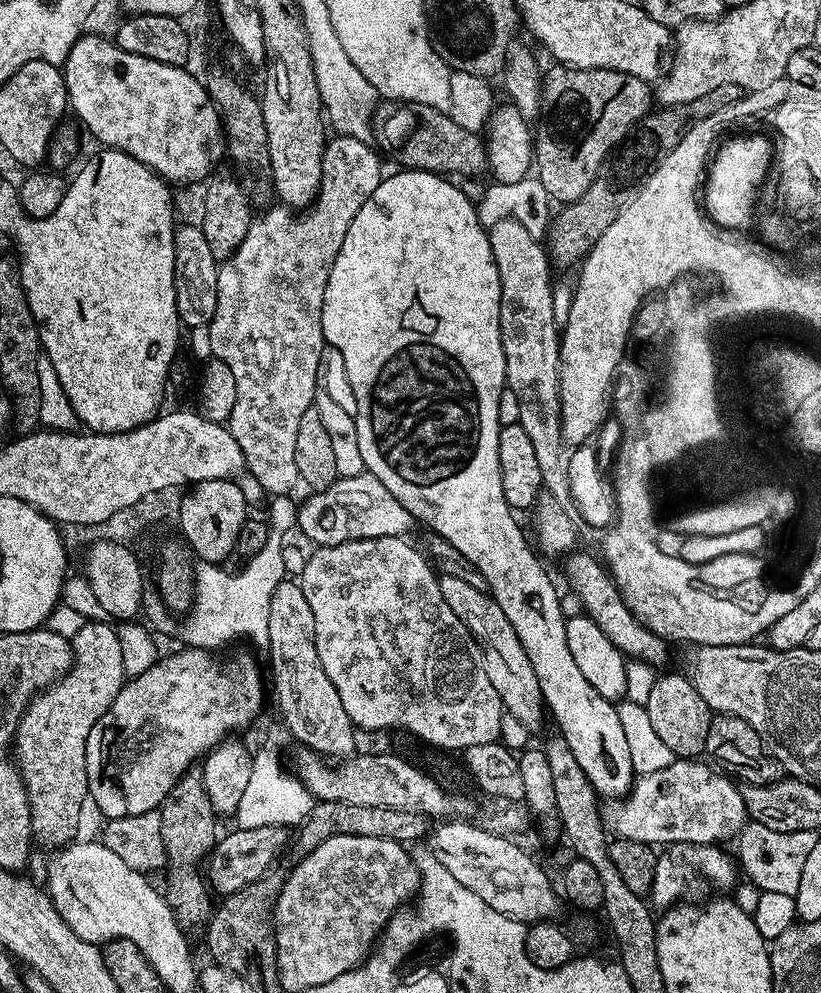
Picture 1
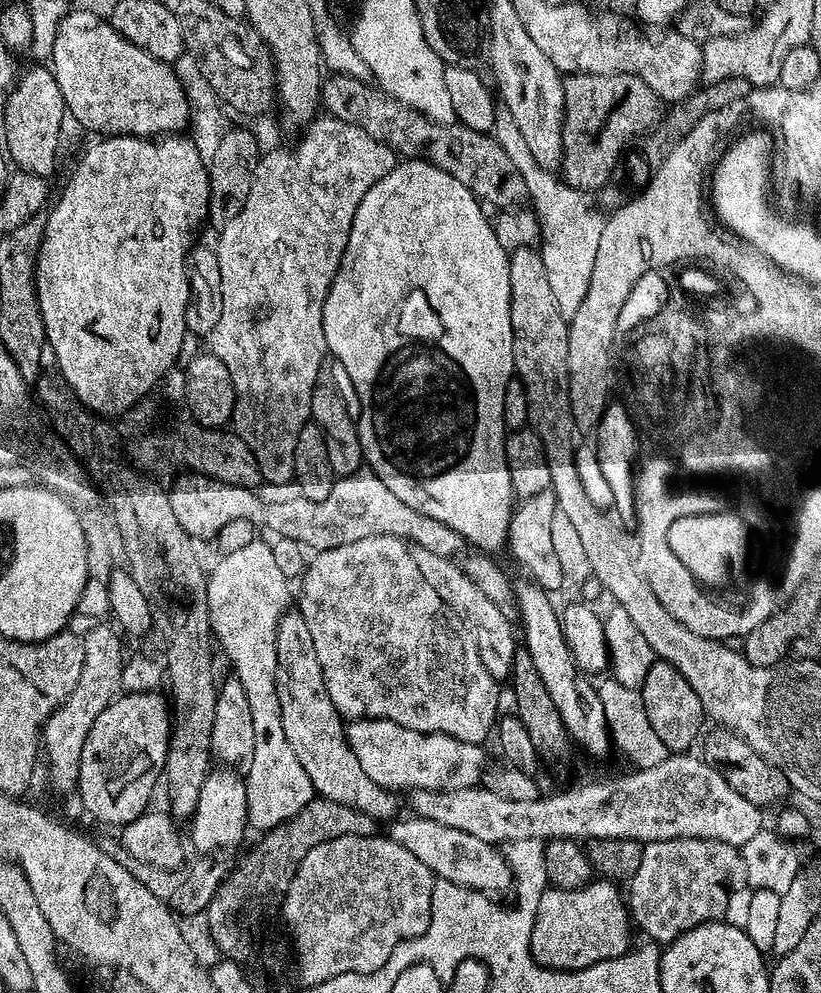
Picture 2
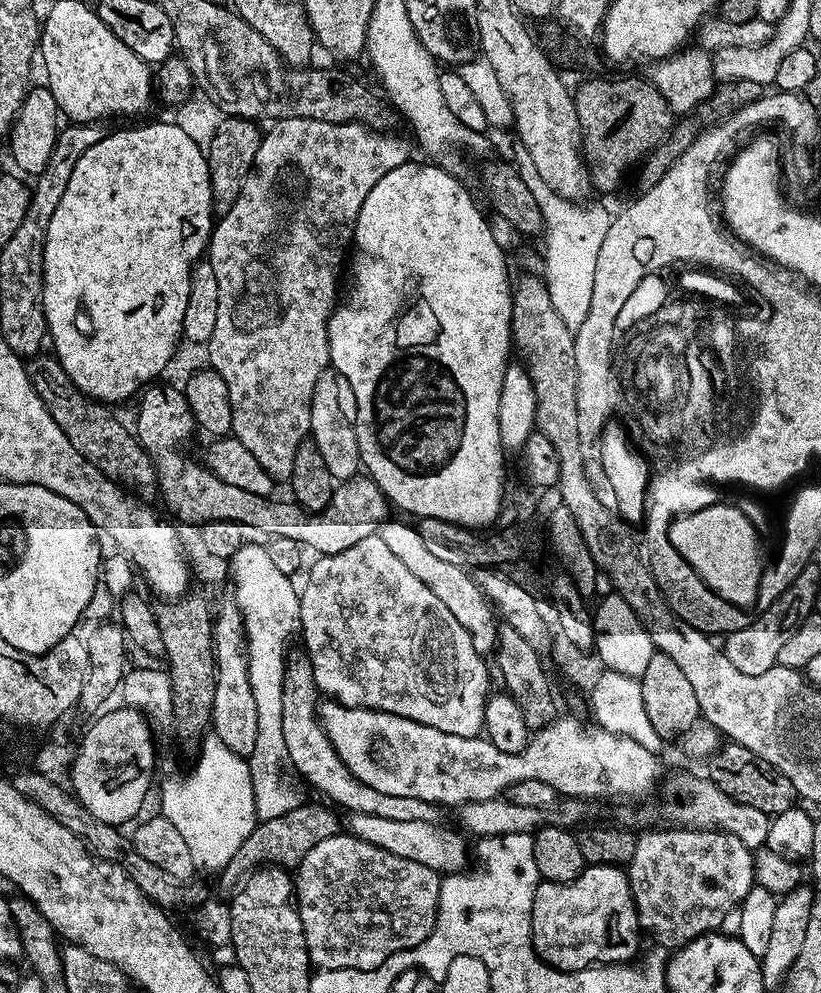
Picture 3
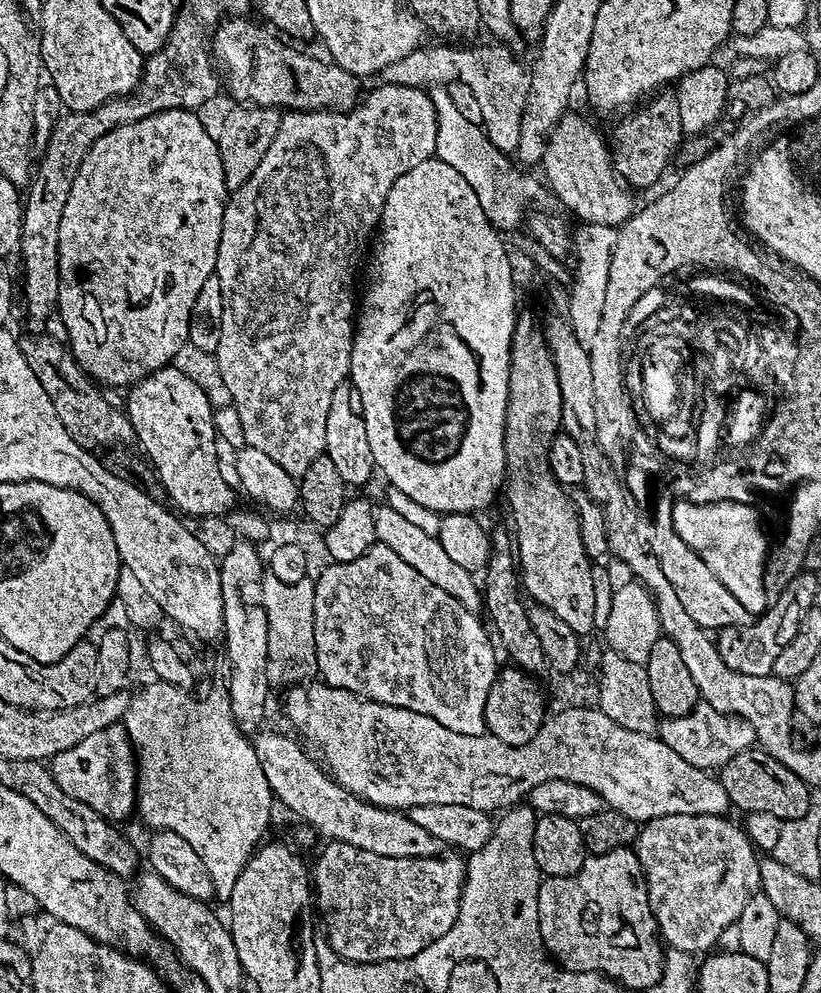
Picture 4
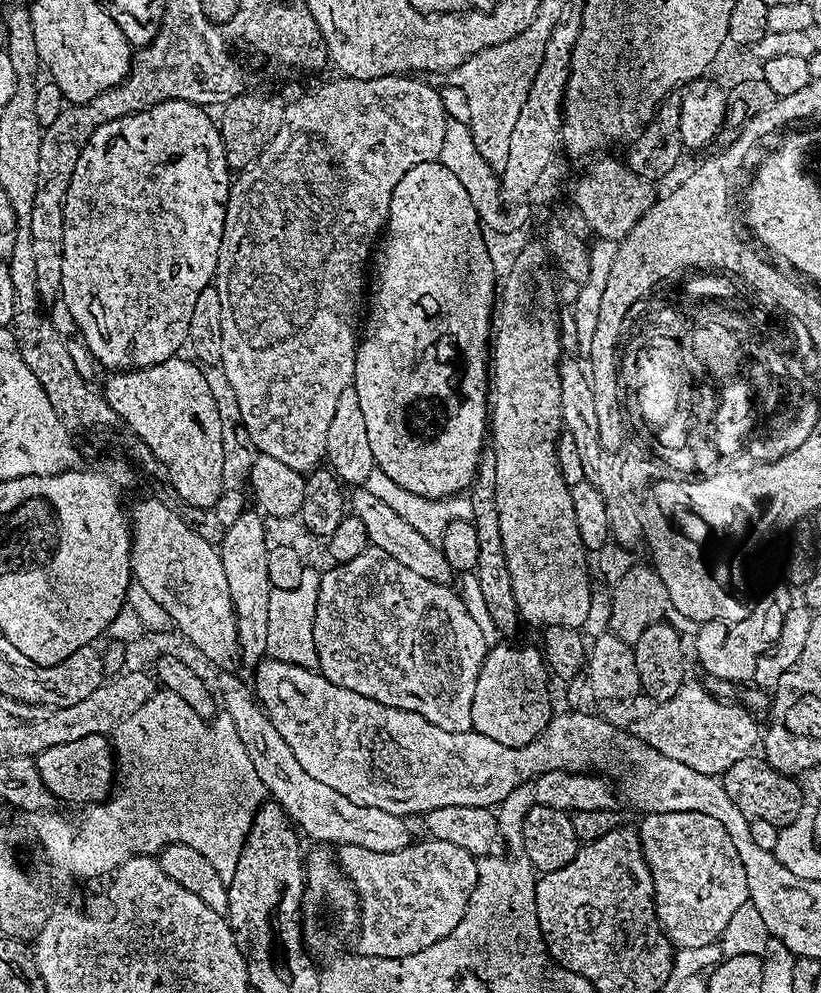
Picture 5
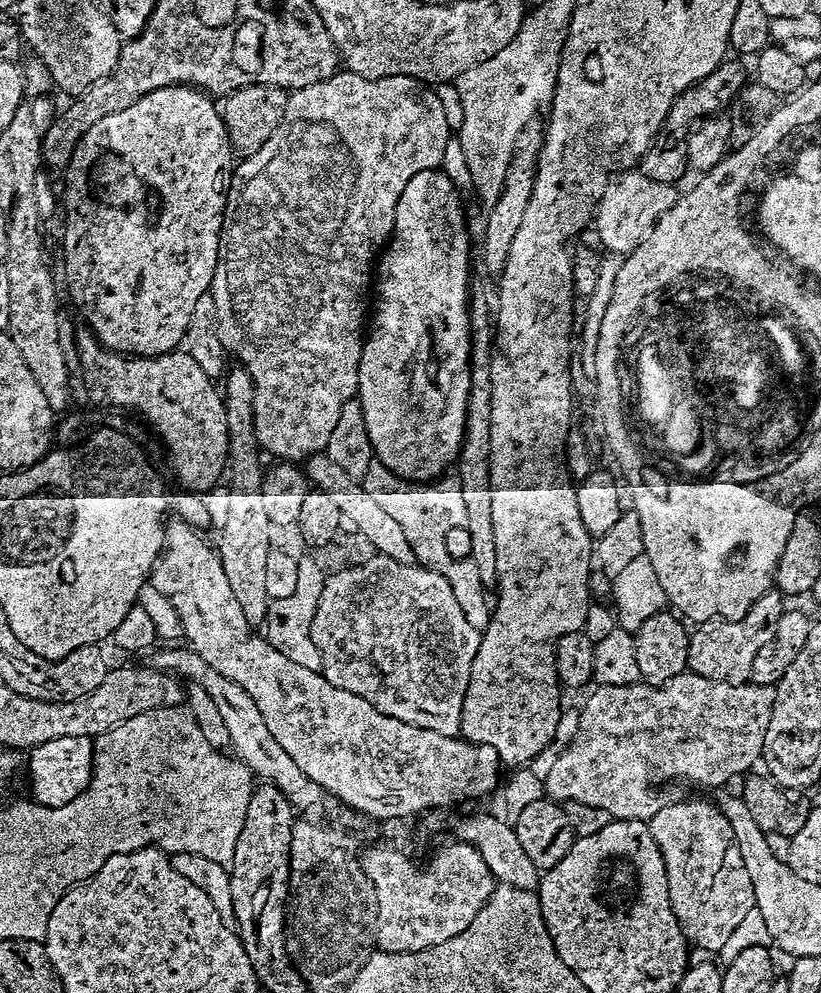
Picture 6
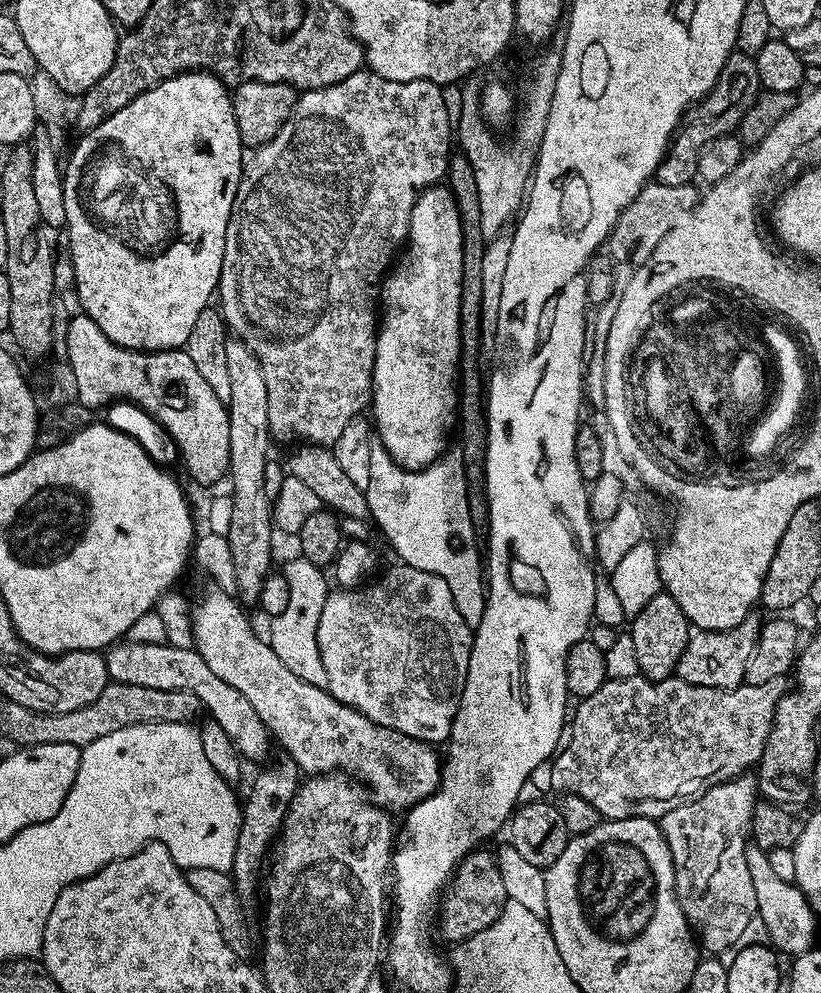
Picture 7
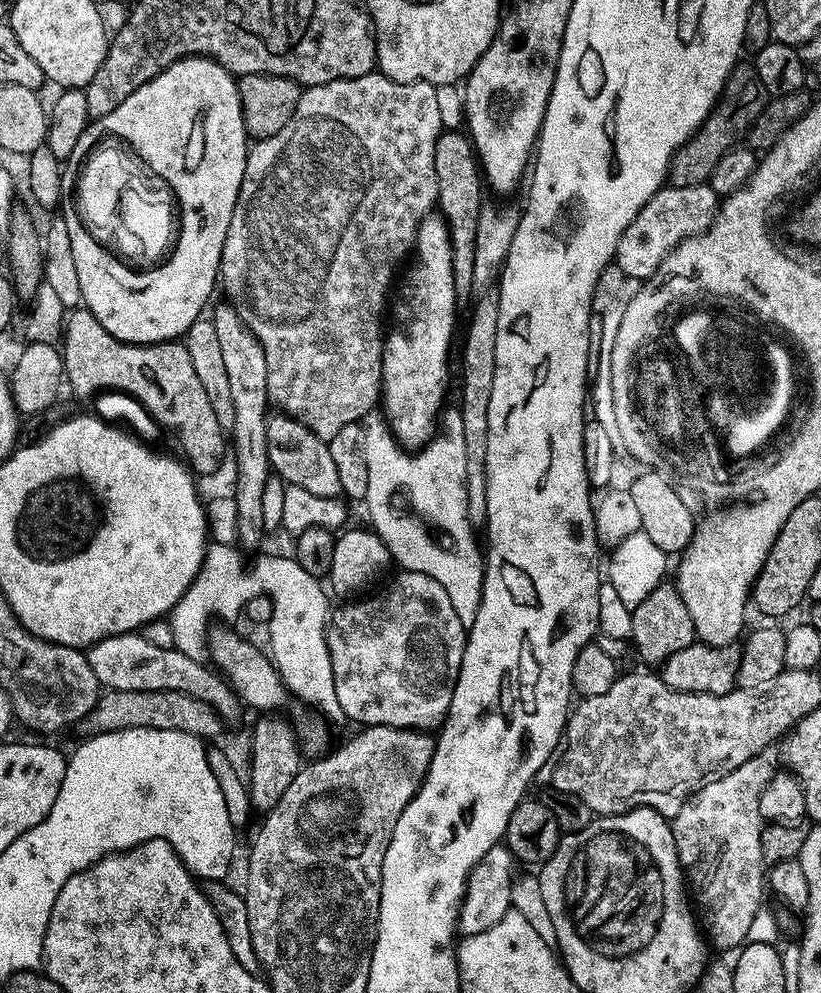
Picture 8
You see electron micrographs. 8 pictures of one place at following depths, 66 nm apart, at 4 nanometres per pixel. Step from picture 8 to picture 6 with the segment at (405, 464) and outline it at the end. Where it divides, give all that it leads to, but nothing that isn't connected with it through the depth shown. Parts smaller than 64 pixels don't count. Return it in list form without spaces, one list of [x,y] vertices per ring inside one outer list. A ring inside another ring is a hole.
[[[374,462],[368,468],[368,473],[362,477],[362,487],[368,491],[370,498],[378,502],[388,517],[402,528],[402,534],[406,534],[406,542],[412,547],[412,555],[423,567],[431,568],[433,572],[442,574],[446,582],[450,582],[450,590],[454,590],[454,598],[462,614],[466,614],[466,622],[478,629],[485,629],[490,619],[490,596],[484,587],[482,578],[478,578],[478,566],[474,566],[472,559],[453,560],[446,548],[446,534],[452,527],[462,527],[466,522],[466,505],[462,503],[462,490],[460,481],[456,478],[440,478],[435,482],[424,482],[419,486],[409,486],[399,479],[393,478],[386,471],[383,464]]]

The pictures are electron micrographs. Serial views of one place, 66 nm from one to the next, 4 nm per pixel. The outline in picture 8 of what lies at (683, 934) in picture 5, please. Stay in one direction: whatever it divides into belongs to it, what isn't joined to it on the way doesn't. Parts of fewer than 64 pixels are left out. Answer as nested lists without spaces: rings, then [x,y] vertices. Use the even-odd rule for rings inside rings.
[[[768,750],[750,758],[750,762],[742,762],[738,770],[730,770],[730,774],[718,778],[718,782],[710,782],[693,792],[682,806],[682,810],[678,810],[678,814],[670,820],[674,846],[678,850],[680,866],[684,870],[691,899],[702,917],[702,924],[711,947],[713,944],[714,947],[720,948],[719,950],[736,950],[745,943],[754,916],[765,903],[763,890],[756,888],[760,884],[760,879],[762,881],[765,879],[765,869],[752,867],[762,861],[760,849],[762,821],[758,810],[758,798],[762,798],[762,790],[766,790],[770,778],[777,771],[778,765],[775,764],[775,760],[775,754],[772,750]]]

